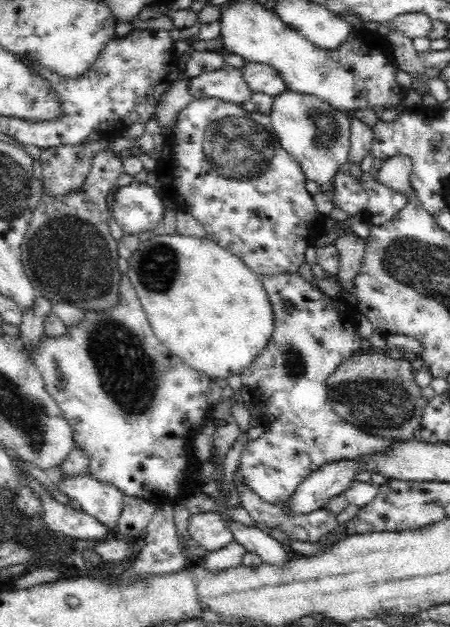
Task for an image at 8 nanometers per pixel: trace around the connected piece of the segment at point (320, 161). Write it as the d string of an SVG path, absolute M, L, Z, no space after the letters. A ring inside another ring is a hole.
M290 89L282 90L272 100L269 112L270 124L282 148L293 157L308 180L322 186L326 194L332 195L332 178L338 166L347 165L350 146L350 119L346 114L318 99L316 95L298 94Z

